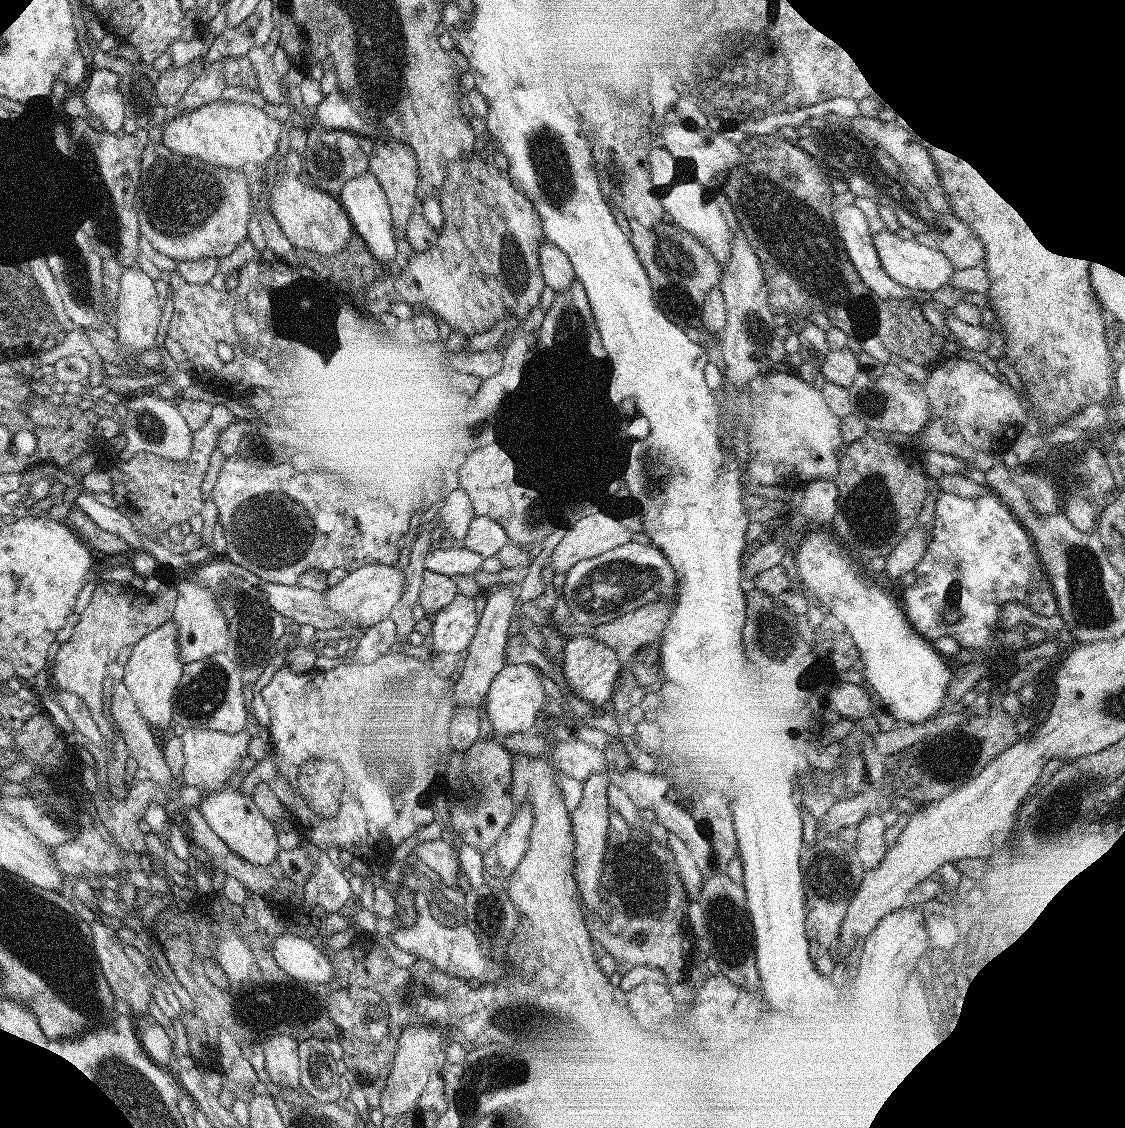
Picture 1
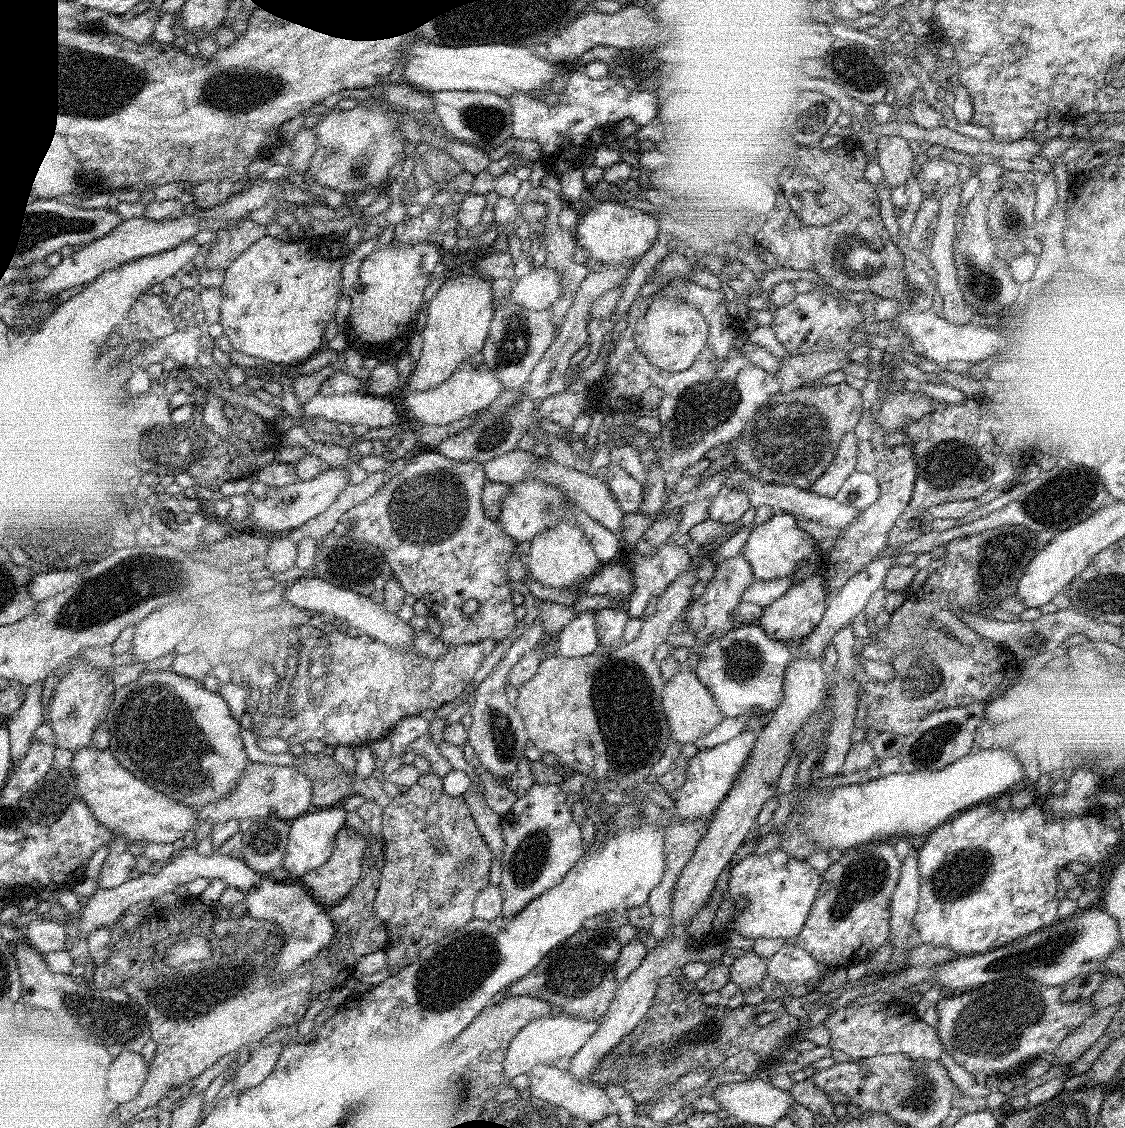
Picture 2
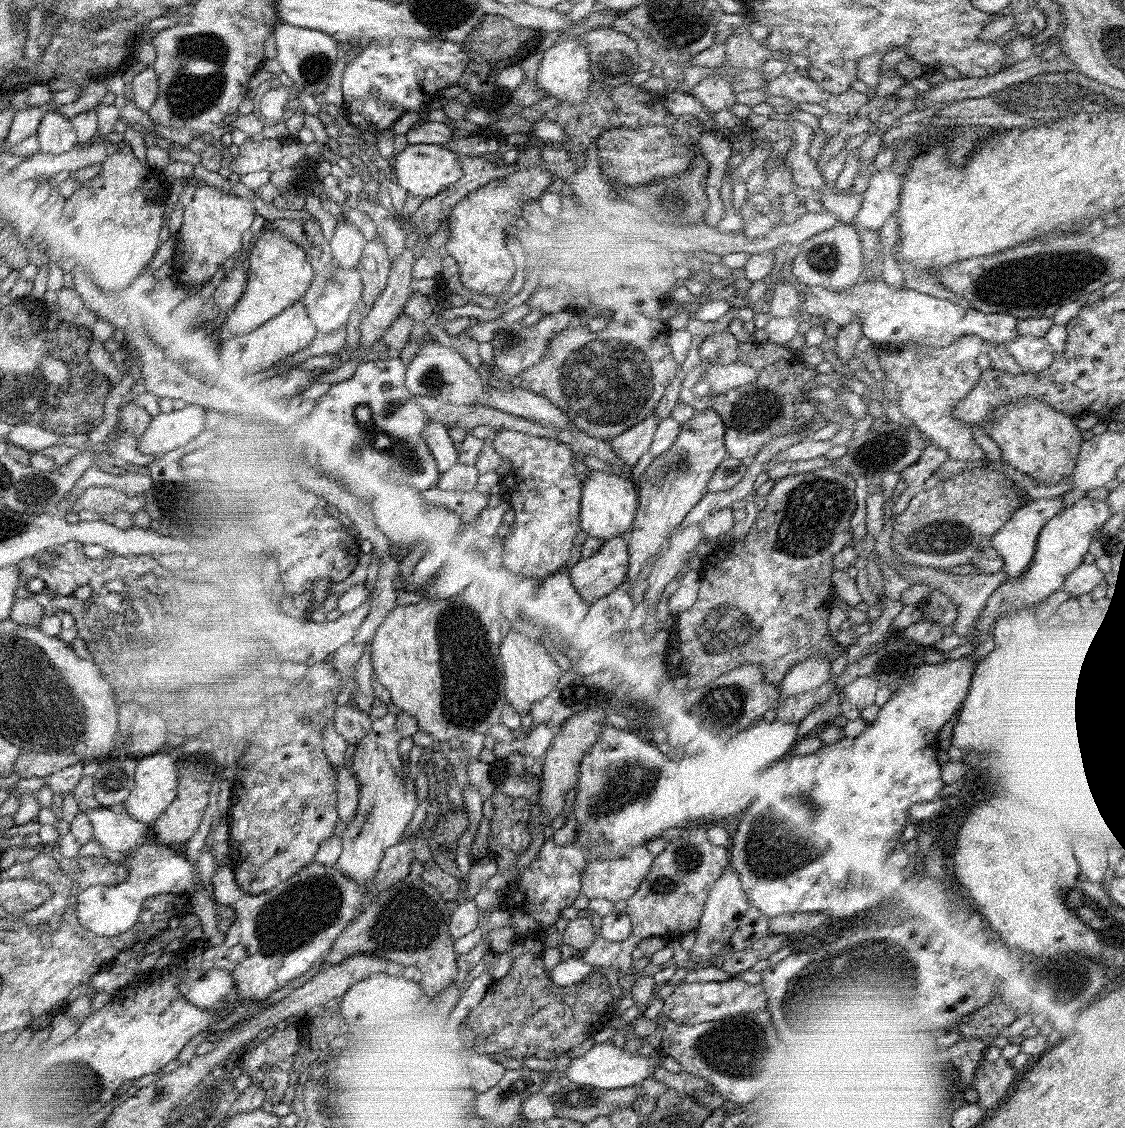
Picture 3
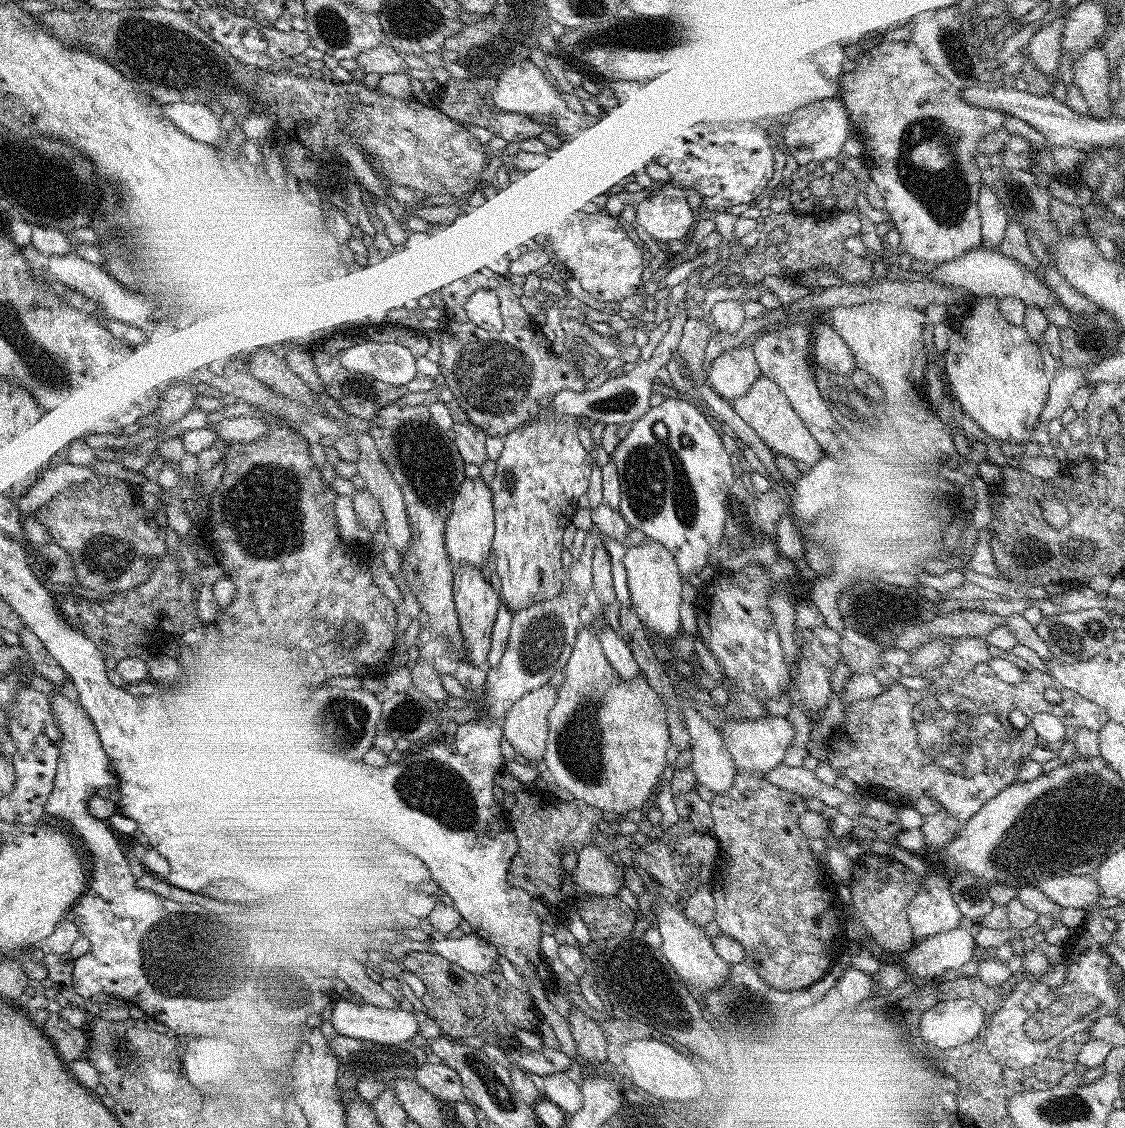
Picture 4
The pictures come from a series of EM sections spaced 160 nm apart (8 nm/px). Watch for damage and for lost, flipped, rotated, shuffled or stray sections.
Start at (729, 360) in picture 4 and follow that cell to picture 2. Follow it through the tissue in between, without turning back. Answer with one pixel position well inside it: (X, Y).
(520, 339)

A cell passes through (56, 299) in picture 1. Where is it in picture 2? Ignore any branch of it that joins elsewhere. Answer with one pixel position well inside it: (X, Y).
(43, 585)

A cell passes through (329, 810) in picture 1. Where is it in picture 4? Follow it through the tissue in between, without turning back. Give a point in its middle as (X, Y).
(602, 261)

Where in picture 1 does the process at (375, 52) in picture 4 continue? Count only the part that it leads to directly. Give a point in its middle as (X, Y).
(420, 1051)

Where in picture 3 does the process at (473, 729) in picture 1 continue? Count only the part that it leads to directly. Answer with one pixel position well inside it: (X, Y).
(546, 495)

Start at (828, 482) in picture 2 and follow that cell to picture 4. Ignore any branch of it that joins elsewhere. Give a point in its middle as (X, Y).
(471, 444)

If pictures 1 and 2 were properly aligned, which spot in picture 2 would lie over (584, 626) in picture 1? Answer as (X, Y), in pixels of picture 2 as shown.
(763, 624)

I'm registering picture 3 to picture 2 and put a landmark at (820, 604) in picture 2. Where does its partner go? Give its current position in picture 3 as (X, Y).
(632, 550)

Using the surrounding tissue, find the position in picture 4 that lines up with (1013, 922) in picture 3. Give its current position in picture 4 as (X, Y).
(49, 908)

